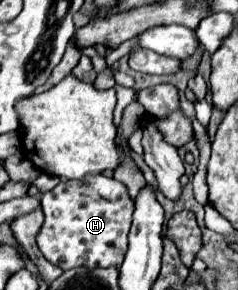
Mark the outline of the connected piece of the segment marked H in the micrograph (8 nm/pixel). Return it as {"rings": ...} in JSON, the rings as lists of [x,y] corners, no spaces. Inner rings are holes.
{"rings":[[[87,175],[79,181],[65,181],[41,195],[45,223],[37,233],[37,245],[47,261],[65,269],[73,267],[119,267],[127,253],[133,203],[117,179]]]}

